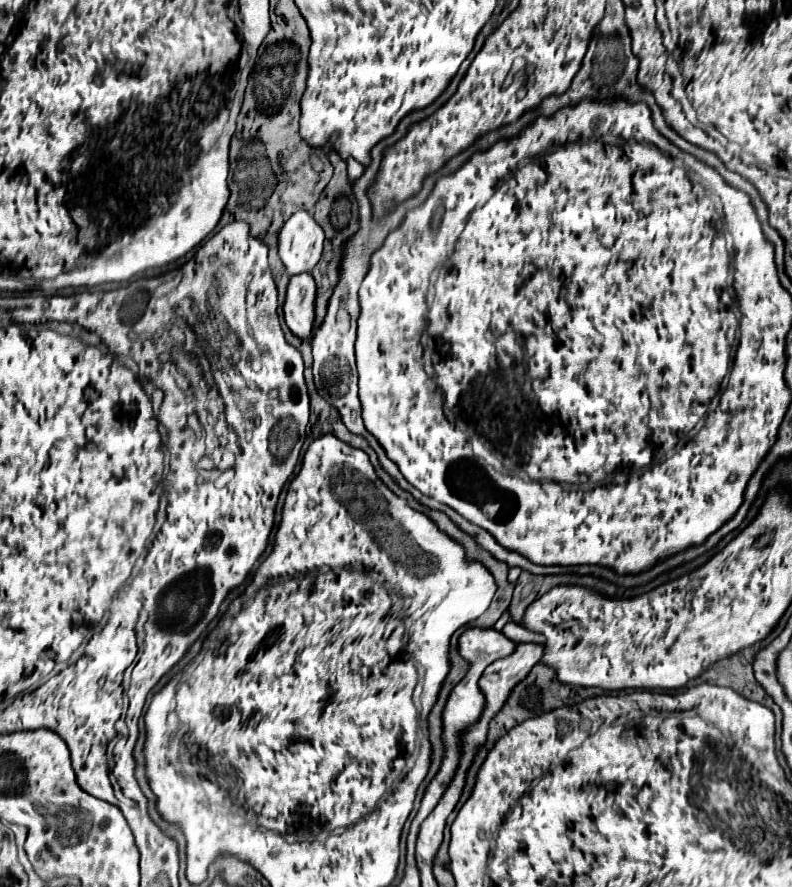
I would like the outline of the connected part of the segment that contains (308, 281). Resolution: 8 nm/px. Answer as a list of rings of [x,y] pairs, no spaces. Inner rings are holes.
[[[309,273],[291,277],[285,297],[285,323],[301,339],[311,339],[311,323],[315,317],[315,281]]]

